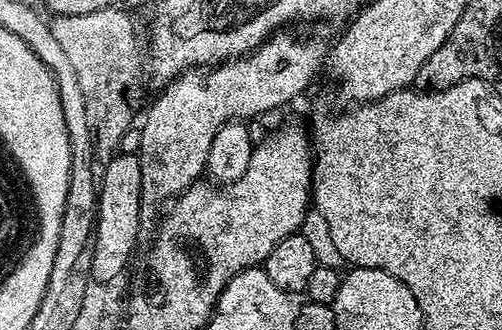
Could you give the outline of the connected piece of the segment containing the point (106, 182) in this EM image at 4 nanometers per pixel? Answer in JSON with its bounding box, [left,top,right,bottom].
[91,153,142,285]

